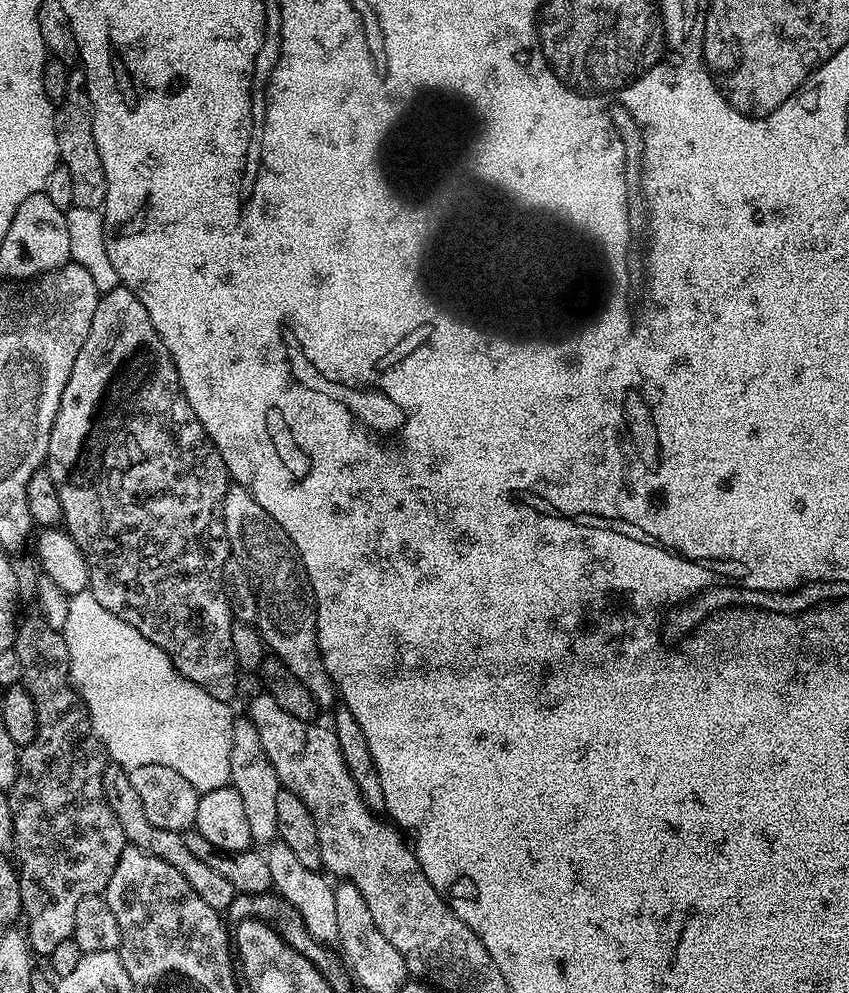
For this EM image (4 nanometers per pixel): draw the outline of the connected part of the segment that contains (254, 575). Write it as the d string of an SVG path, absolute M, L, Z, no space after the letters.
M233 483L223 502L230 552L240 560L255 589L255 623L267 651L283 662L290 674L294 674L294 678L306 686L306 690L310 690L321 709L330 707L332 703L337 703L338 693L320 657L316 637L316 605L292 541L245 485Z

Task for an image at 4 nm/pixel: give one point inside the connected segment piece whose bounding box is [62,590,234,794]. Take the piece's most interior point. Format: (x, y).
(144, 711)

